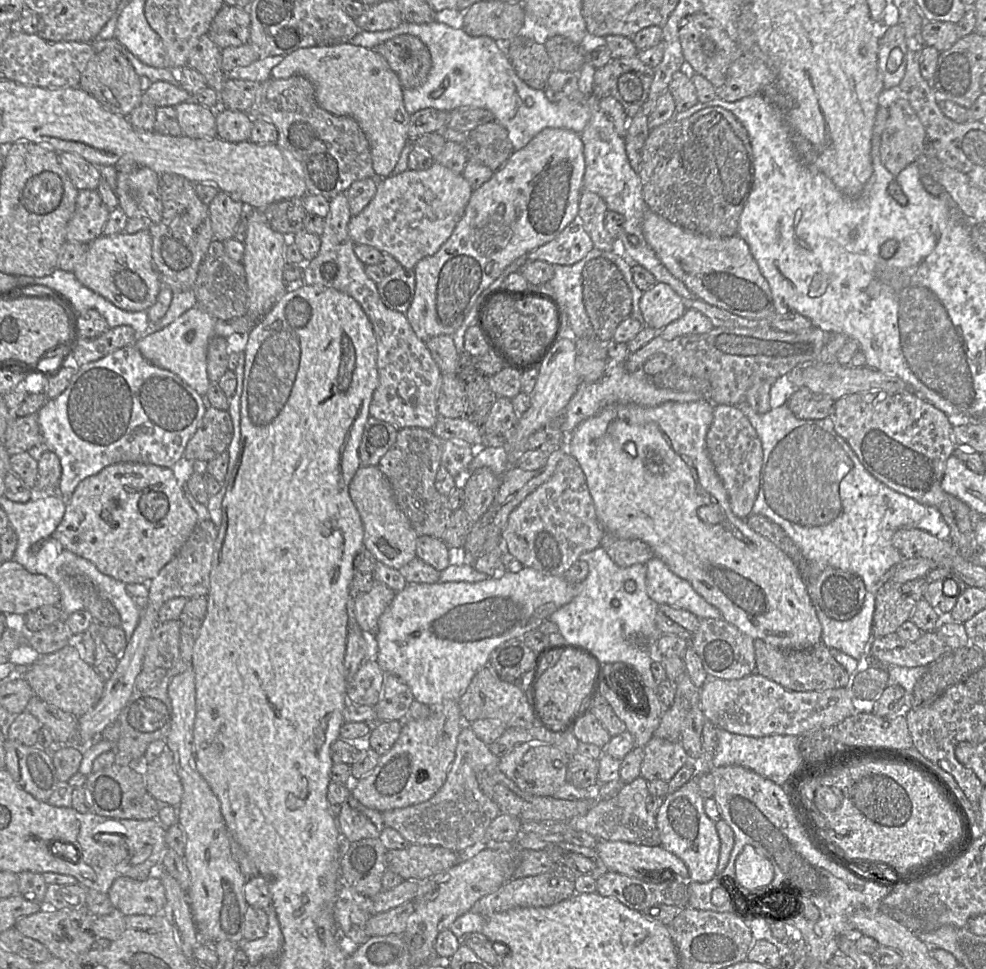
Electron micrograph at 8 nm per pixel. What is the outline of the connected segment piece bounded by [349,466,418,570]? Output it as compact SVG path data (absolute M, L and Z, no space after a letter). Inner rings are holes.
M361 466L356 471L349 484L349 495L363 524L363 545L377 561L399 570L417 558L418 535L406 515L398 507L388 479L377 466Z

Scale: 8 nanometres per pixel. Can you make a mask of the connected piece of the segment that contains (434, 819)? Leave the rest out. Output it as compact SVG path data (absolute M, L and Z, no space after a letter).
M465 724L443 786L425 802L383 812L385 826L397 830L410 844L441 846L455 852L480 844L489 825L501 814L501 810L482 792L476 775L485 769L497 768L499 759Z

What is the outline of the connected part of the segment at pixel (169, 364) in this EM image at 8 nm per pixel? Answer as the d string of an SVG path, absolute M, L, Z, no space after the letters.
M195 306L166 327L138 338L134 345L147 361L178 375L205 398L211 382L207 374L207 348L210 339L215 336L216 320Z

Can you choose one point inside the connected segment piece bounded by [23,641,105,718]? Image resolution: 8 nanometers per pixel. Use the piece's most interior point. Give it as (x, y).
(63, 679)

